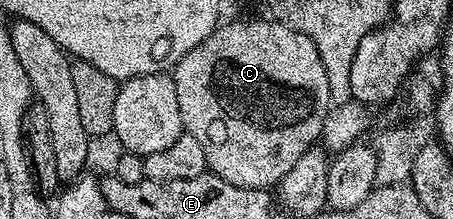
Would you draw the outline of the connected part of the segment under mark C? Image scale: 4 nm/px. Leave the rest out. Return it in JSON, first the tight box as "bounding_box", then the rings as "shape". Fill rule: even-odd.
{"bounding_box":[173,18,333,189],"shape":[[[266,18],[267,20],[235,20],[232,24],[220,23],[218,28],[205,38],[181,62],[177,62],[173,69],[175,85],[177,86],[177,106],[181,106],[181,122],[183,130],[193,134],[197,142],[201,142],[201,147],[205,149],[205,162],[208,169],[214,176],[225,178],[225,182],[233,182],[233,186],[242,188],[266,188],[274,189],[289,170],[293,170],[293,165],[301,154],[305,154],[322,137],[325,126],[325,114],[333,106],[331,103],[331,91],[329,90],[329,78],[325,75],[325,66],[321,63],[321,54],[317,54],[317,46],[313,46],[313,38],[293,30],[287,24],[282,24],[280,20]]]}

